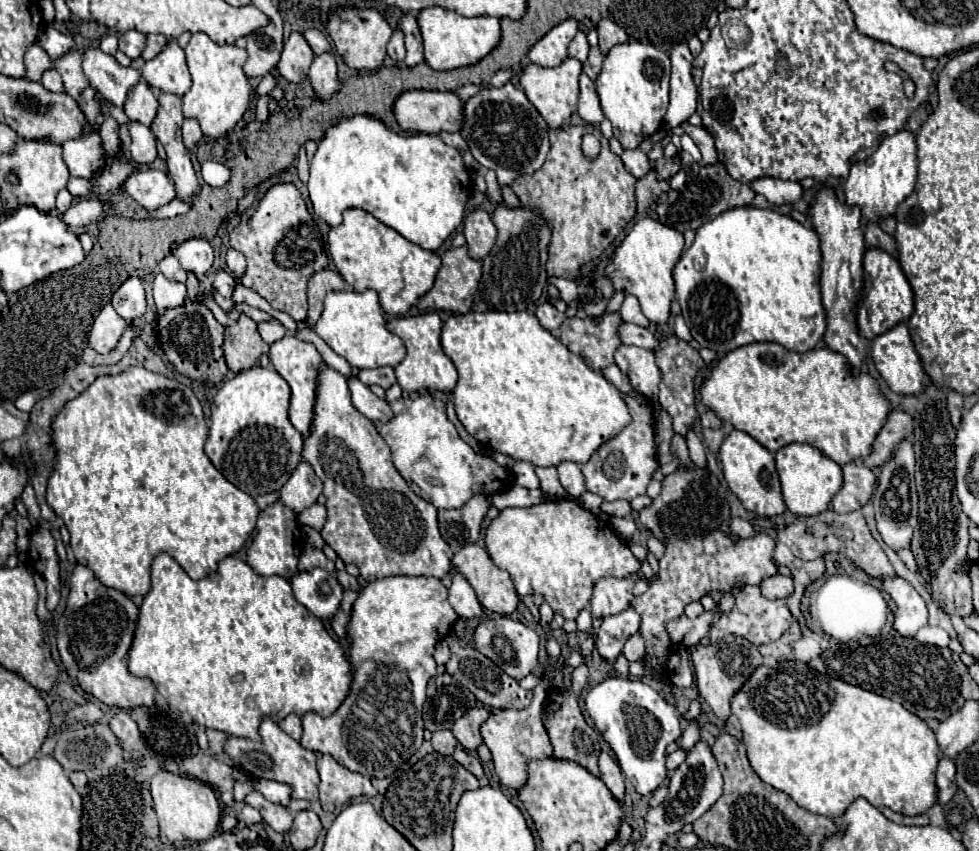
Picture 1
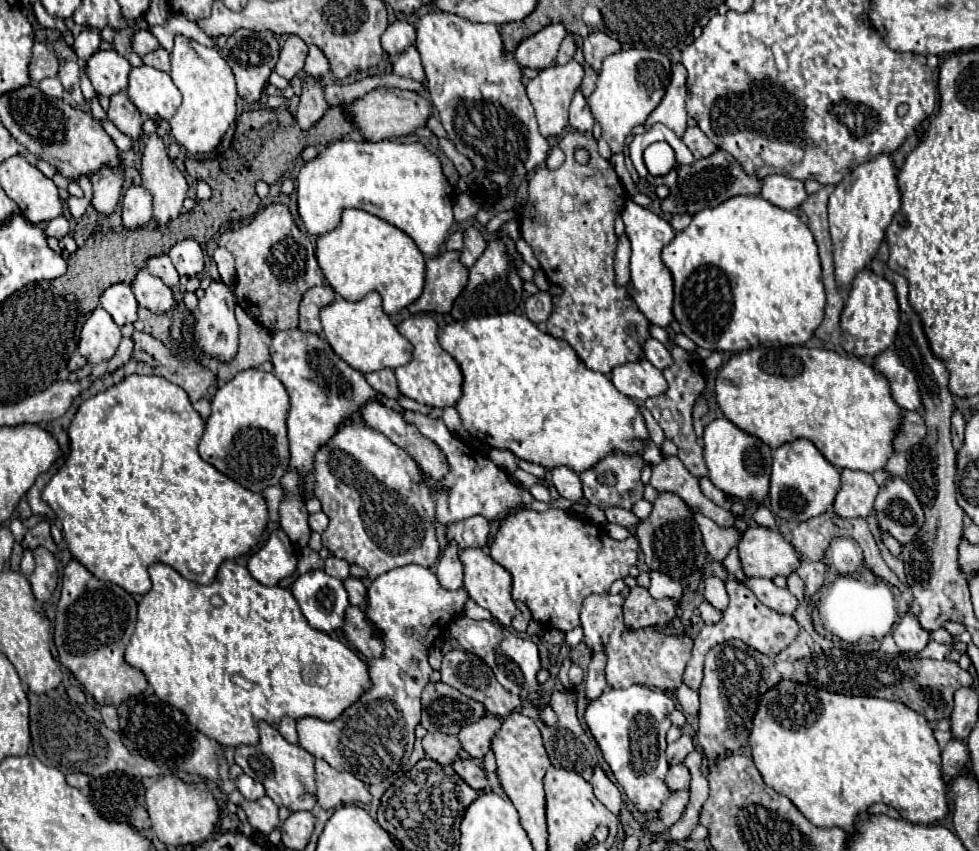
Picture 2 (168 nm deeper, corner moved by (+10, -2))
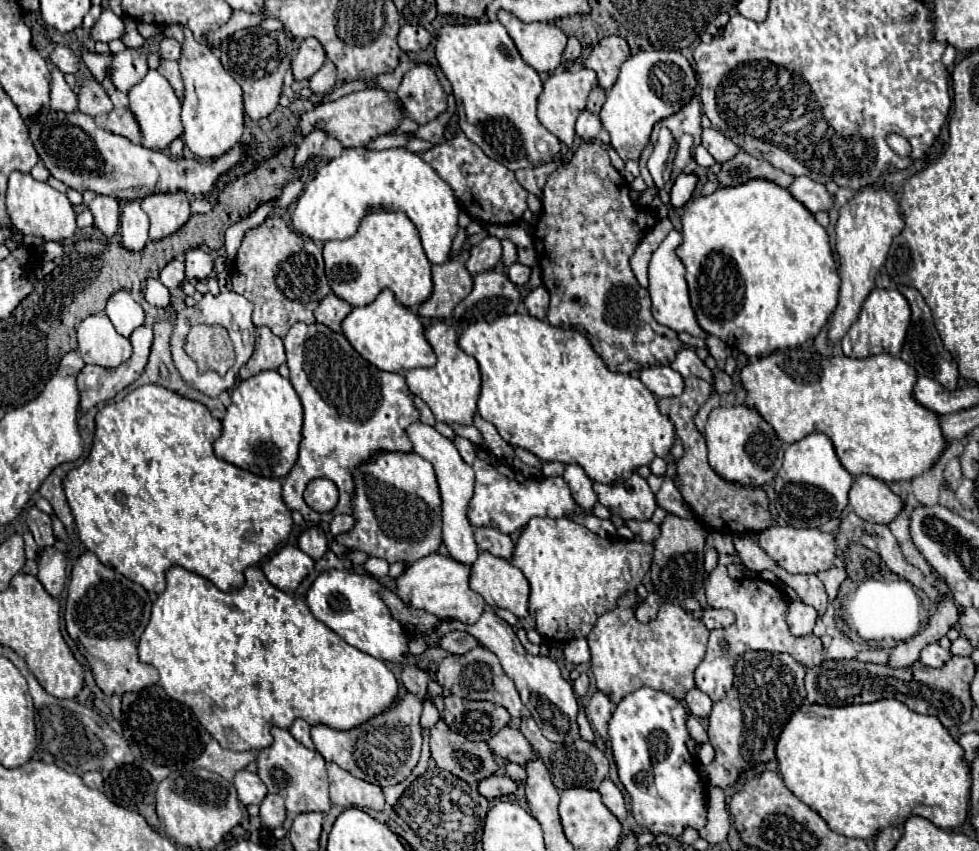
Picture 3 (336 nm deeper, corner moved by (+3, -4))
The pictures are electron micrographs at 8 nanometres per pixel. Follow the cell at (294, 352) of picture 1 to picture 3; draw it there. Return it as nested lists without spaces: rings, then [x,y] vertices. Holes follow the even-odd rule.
[[[296,323],[288,331],[284,347],[290,383],[304,407],[304,429],[300,457],[282,483],[282,497],[288,509],[300,511],[308,523],[318,525],[330,521],[334,515],[352,513],[356,467],[382,451],[412,451],[406,429],[420,421],[420,411],[416,409],[412,391],[402,375],[372,367],[370,379],[370,363],[356,353],[342,333],[336,333],[326,325]],[[316,477],[332,479],[340,489],[338,507],[330,513],[316,513],[302,499],[304,487]]]

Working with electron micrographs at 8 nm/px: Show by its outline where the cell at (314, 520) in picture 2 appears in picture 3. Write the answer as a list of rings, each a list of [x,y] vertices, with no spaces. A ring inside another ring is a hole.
[[[336,515],[332,521],[330,521],[330,533],[332,535],[340,535],[340,533],[346,533],[350,531],[354,525],[354,517],[352,515]]]

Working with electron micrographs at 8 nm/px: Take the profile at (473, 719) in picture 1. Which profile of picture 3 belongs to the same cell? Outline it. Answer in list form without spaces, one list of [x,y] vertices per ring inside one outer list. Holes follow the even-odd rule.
[[[504,727],[498,735],[494,735],[490,741],[490,751],[496,757],[508,759],[510,763],[518,763],[518,765],[526,765],[528,761],[532,761],[534,757],[534,749],[528,743],[528,739],[514,727]]]

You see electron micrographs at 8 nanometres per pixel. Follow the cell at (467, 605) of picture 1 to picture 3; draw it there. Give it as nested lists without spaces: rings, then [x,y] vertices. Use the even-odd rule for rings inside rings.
[[[412,423],[408,427],[408,437],[414,445],[414,453],[418,453],[426,461],[430,461],[436,471],[440,493],[442,493],[442,523],[444,523],[442,539],[444,539],[444,545],[448,549],[450,557],[454,557],[456,561],[460,561],[464,565],[472,565],[478,557],[478,549],[476,549],[476,541],[474,541],[474,527],[470,525],[466,513],[468,513],[468,503],[474,493],[474,469],[460,457],[456,445],[450,439],[446,439],[444,435],[440,435],[430,425]]]

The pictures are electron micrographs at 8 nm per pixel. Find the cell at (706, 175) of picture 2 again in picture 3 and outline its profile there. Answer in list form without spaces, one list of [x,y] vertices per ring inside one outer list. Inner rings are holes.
[[[740,151],[730,161],[722,163],[722,169],[718,173],[720,185],[740,185],[740,183],[746,183],[746,181],[756,179],[756,177],[774,181],[780,187],[790,187],[792,181],[794,181],[792,175],[788,175],[788,173],[772,167],[768,161],[752,157],[752,155],[744,153],[744,151]]]

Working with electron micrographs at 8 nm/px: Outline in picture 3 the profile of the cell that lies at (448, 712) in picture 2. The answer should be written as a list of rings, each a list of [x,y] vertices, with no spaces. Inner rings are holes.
[[[456,695],[444,697],[444,721],[448,727],[470,741],[490,741],[510,723],[510,713],[490,701],[468,701]]]

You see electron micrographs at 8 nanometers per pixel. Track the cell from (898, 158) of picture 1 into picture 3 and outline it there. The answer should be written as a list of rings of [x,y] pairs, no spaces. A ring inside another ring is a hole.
[[[864,187],[854,199],[850,199],[840,209],[840,219],[836,225],[836,247],[840,255],[840,299],[838,307],[830,317],[830,331],[828,331],[828,345],[834,347],[842,341],[844,333],[856,321],[860,307],[868,293],[874,289],[874,277],[886,261],[890,243],[894,235],[898,235],[904,227],[904,219],[898,211],[898,201],[886,189]]]

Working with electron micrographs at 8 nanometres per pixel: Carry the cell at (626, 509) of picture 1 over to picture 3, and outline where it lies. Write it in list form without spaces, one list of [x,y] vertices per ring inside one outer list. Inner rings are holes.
[[[628,521],[628,527],[644,543],[654,543],[660,537],[660,527],[652,521]]]

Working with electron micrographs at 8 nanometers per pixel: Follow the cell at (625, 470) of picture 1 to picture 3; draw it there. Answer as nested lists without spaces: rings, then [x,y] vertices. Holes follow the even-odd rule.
[[[634,473],[624,483],[602,485],[594,483],[594,491],[598,495],[598,503],[610,509],[612,515],[622,517],[624,521],[648,521],[656,509],[656,497],[650,491],[646,479]]]

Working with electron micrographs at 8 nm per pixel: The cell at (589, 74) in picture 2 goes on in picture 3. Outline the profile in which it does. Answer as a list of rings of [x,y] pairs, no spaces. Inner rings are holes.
[[[596,87],[596,89],[592,89],[592,93],[590,93],[590,97],[588,97],[588,105],[586,105],[586,109],[590,111],[590,113],[600,113],[600,109],[602,109],[602,105],[604,105],[604,101],[606,101],[606,93],[600,89],[600,87]]]

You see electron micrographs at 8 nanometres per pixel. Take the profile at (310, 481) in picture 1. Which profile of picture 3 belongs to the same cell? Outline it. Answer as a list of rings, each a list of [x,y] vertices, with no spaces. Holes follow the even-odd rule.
[[[310,527],[308,531],[304,531],[300,535],[298,547],[316,561],[316,559],[320,559],[328,551],[328,537],[326,537],[326,533],[322,529]]]

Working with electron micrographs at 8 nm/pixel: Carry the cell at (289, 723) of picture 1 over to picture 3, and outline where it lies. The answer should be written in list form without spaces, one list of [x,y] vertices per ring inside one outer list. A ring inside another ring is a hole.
[[[296,719],[296,721],[294,721],[294,725],[290,727],[290,735],[292,735],[296,741],[300,741],[304,747],[314,749],[314,743],[312,743],[312,739],[310,739],[310,725],[308,725],[304,719]]]

